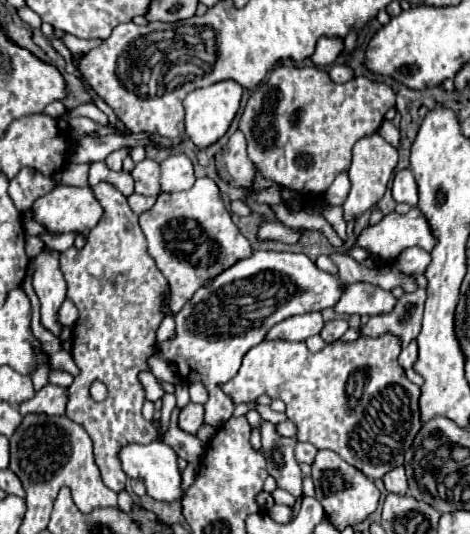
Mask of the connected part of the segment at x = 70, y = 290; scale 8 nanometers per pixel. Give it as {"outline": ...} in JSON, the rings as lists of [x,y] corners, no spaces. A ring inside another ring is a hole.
{"outline":[[[101,181],[93,187],[95,197],[101,201],[105,213],[95,229],[91,229],[89,239],[81,251],[75,247],[61,253],[61,271],[67,281],[67,297],[75,303],[79,309],[79,319],[73,327],[73,359],[77,367],[81,369],[81,375],[75,377],[73,385],[69,387],[69,403],[67,403],[67,417],[75,423],[79,423],[95,445],[95,461],[101,471],[101,477],[109,489],[119,493],[125,489],[127,475],[121,469],[119,451],[129,443],[151,443],[157,439],[157,427],[151,421],[145,421],[141,415],[141,407],[145,401],[145,389],[139,381],[141,371],[149,371],[147,359],[155,353],[155,333],[163,321],[163,299],[169,297],[169,281],[163,277],[163,273],[157,269],[153,257],[147,253],[147,241],[139,227],[137,215],[131,211],[127,199],[123,193],[119,193],[111,183]],[[101,261],[105,267],[103,279],[93,279],[87,273],[87,263]],[[93,381],[103,381],[107,385],[107,399],[105,401],[93,401],[89,395],[89,387]]]}

